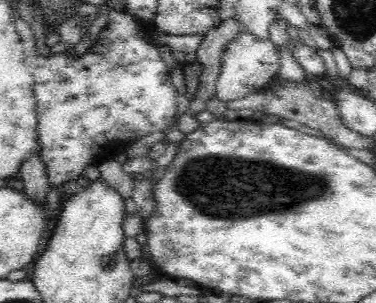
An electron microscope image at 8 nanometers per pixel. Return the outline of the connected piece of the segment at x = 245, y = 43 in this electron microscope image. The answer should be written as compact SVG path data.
M248 31L237 33L231 39L231 43L225 45L222 54L221 73L216 81L215 96L224 102L235 101L249 95L249 93L260 91L277 75L277 71L281 67L281 59L273 42L270 39L259 41Z

